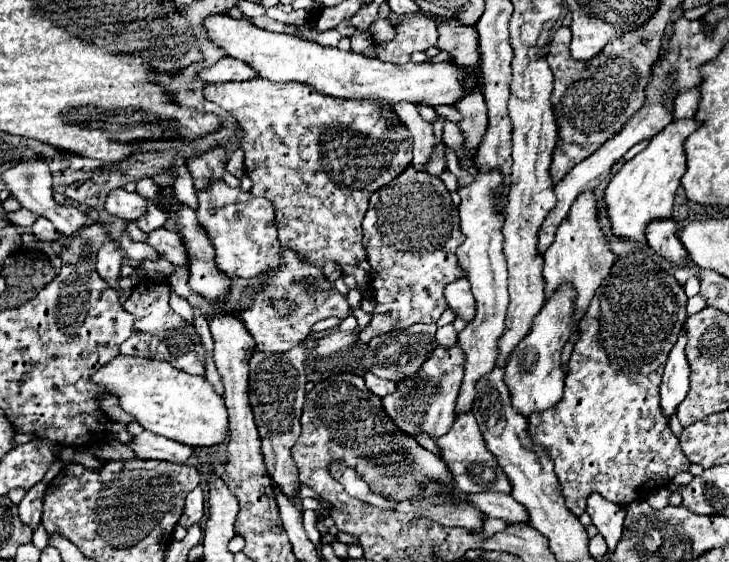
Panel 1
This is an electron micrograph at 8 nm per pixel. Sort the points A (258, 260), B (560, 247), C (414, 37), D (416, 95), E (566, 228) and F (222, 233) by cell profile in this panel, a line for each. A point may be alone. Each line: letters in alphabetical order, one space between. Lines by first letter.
A F
B E
C
D

